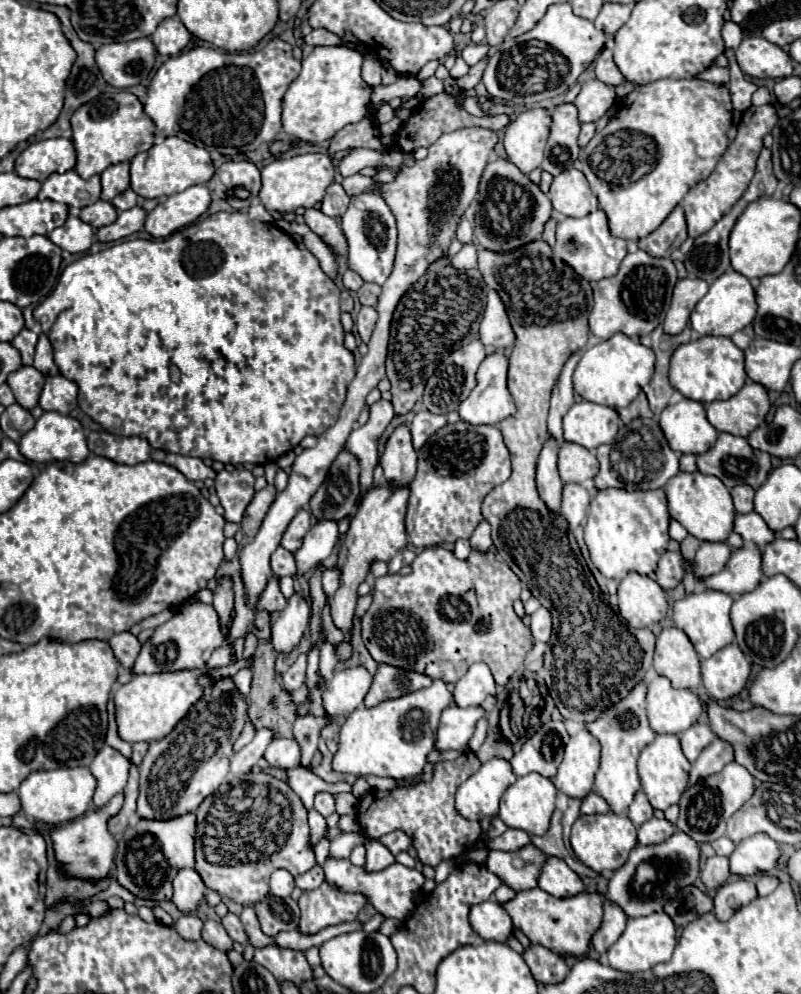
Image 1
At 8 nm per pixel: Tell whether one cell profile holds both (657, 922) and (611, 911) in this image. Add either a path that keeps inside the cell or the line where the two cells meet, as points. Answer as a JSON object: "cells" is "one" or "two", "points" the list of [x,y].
{"cells":"two","points":[[604,956],[608,949],[622,936],[627,925],[627,918]]}

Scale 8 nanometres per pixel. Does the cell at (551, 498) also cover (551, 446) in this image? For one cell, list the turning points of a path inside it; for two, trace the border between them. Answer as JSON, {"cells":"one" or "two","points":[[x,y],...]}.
{"cells":"one","points":[[544,472]]}

